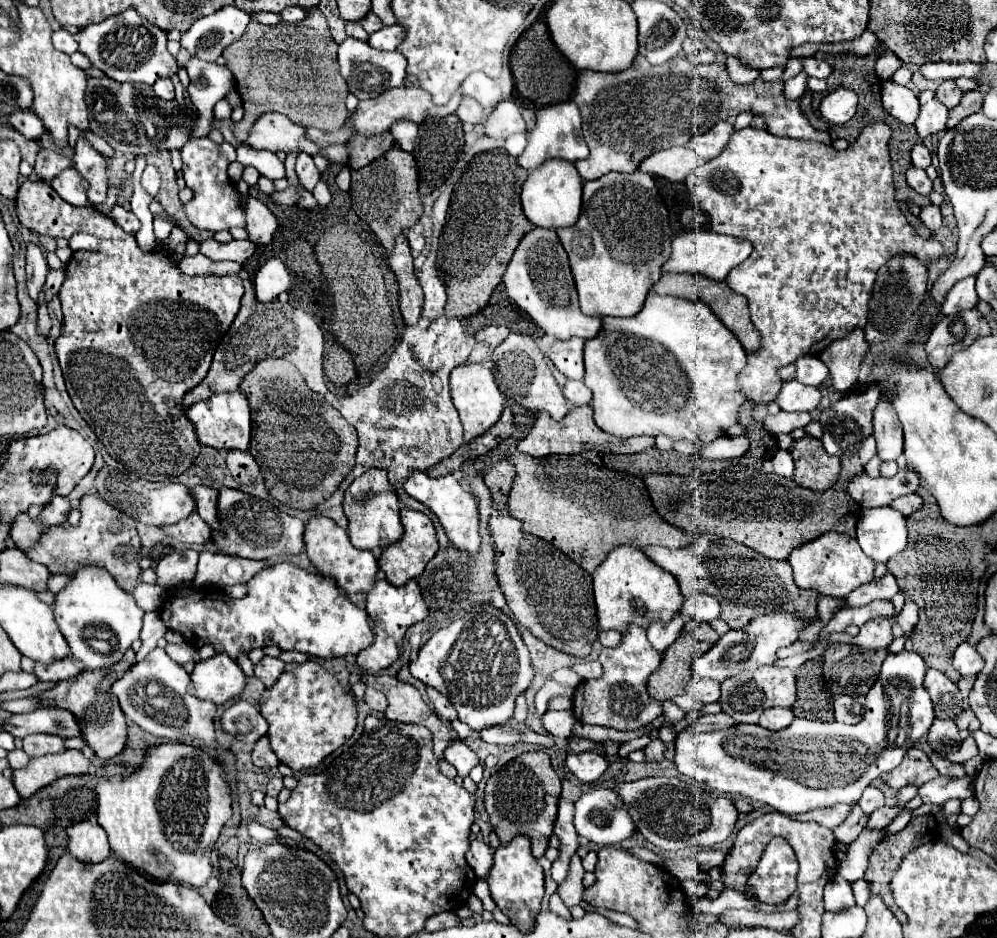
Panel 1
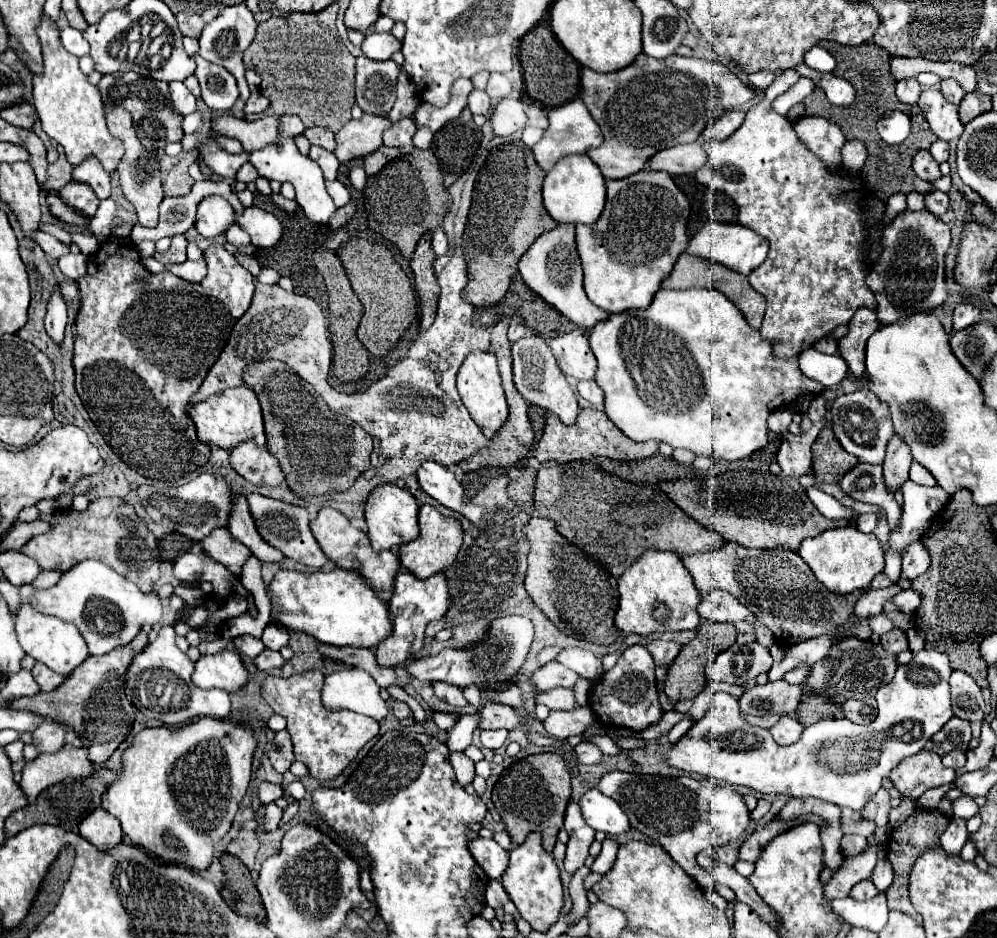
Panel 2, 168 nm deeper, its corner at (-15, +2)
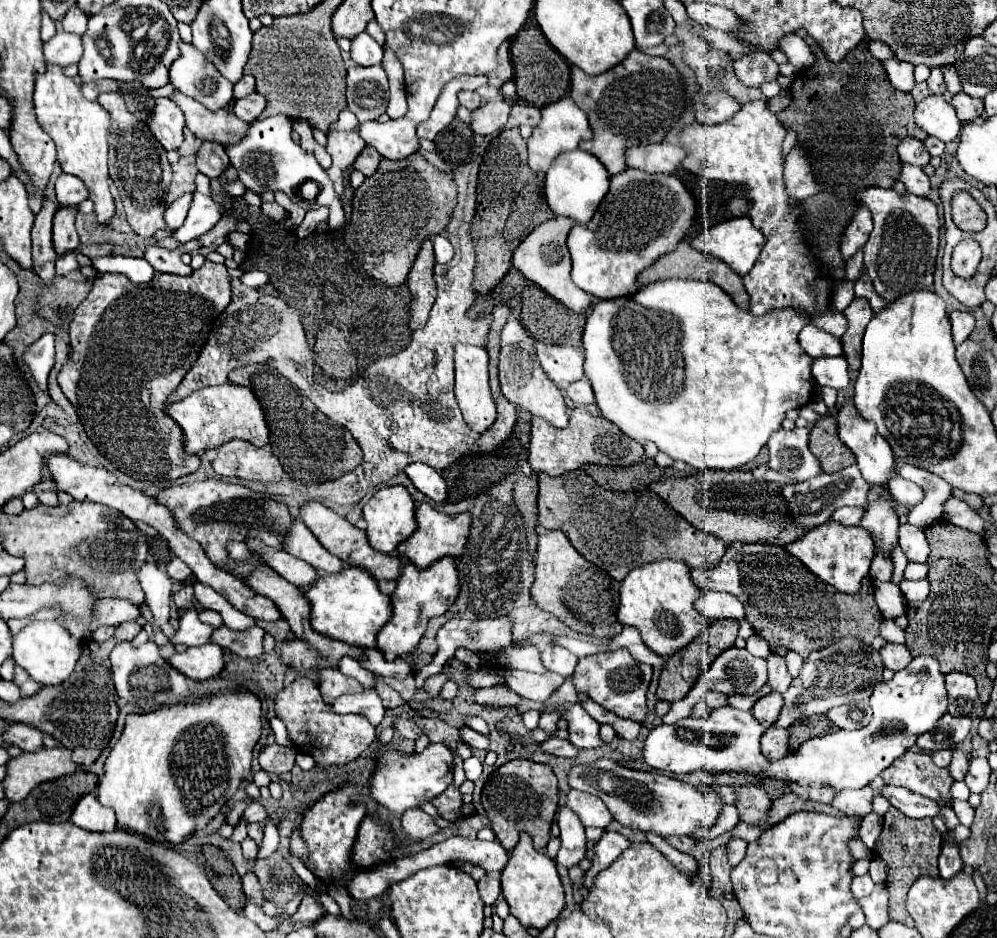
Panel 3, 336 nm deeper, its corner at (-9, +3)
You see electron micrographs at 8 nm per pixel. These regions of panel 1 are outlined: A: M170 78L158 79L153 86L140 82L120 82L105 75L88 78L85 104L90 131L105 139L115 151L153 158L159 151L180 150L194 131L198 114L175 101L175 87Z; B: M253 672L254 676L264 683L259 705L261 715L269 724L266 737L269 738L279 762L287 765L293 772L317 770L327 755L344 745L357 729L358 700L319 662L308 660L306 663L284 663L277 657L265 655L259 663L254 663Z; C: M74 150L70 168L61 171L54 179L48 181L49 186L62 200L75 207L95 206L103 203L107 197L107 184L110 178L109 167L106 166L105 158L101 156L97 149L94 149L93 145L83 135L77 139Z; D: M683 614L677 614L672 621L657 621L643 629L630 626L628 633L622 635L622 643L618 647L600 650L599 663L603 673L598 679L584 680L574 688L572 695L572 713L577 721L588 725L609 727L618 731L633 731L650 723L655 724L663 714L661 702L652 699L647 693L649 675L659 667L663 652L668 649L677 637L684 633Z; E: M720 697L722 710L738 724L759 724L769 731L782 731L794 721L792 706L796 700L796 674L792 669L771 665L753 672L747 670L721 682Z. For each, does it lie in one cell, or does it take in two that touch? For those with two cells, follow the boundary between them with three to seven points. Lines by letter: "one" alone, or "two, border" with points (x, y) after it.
A: two, border (152, 86), (153, 91), (160, 98), (174, 100)
B: two, border (286, 663), (273, 684), (264, 688)
C: two, border (70, 168), (85, 181), (87, 185), (86, 197), (90, 205)
D: two, border (646, 630), (648, 642), (661, 654)
E: two, border (791, 708), (784, 706), (767, 708), (758, 717), (758, 723)

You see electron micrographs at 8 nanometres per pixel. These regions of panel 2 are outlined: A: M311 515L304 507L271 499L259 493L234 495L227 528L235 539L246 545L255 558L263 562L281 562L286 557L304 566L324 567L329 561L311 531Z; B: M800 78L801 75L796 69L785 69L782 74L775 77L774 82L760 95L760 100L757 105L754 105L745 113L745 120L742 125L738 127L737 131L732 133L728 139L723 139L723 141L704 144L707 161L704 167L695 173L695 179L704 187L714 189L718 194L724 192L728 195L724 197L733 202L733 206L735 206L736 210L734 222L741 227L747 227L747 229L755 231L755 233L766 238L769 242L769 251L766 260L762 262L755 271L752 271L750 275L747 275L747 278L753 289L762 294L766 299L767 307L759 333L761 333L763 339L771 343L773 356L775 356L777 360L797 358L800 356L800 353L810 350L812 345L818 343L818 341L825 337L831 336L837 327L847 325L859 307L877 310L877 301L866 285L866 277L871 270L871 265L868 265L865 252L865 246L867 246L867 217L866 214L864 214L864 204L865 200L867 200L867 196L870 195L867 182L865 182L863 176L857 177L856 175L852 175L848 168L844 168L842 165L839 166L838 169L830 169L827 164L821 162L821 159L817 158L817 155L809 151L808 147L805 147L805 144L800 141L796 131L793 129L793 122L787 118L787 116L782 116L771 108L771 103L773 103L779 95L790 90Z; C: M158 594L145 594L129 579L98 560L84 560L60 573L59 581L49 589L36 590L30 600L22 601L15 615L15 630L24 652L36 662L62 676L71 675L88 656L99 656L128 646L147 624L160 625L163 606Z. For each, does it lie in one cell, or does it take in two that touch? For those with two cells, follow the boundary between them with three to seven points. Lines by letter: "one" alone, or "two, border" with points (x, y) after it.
A: two, border (246, 496), (248, 509), (257, 533), (275, 547), (284, 558)
B: one
C: two, border (25, 601), (37, 610), (70, 622), (84, 639), (89, 655)

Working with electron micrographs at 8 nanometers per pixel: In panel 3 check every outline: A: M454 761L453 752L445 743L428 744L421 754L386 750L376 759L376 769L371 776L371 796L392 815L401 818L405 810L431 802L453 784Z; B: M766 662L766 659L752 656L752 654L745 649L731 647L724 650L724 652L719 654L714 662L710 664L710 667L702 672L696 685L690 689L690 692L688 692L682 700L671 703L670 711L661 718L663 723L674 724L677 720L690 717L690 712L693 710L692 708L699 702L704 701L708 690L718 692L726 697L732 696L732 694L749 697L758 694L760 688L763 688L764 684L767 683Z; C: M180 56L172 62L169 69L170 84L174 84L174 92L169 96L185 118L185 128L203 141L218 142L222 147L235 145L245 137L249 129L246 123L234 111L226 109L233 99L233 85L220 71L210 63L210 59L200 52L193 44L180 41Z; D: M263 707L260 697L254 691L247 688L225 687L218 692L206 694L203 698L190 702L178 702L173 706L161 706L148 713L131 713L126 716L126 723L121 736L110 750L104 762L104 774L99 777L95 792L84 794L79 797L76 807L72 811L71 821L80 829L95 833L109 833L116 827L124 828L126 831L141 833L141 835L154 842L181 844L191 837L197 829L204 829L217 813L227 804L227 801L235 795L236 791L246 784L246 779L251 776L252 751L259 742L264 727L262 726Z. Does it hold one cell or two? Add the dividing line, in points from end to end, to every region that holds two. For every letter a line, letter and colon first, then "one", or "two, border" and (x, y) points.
A: one
B: one
C: two, border (176, 90), (189, 97), (193, 97), (212, 110), (225, 108)
D: two, border (95, 791), (97, 799), (113, 810), (117, 826)

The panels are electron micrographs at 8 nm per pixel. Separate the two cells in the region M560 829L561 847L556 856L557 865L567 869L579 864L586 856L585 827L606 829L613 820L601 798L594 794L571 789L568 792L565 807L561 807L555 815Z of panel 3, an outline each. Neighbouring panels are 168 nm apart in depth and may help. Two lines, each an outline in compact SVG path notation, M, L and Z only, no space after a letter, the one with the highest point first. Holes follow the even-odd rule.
M571 789L568 792L565 808L575 812L585 827L595 826L606 829L613 820L613 815L610 814L601 798L581 790Z
M565 807L558 809L555 820L560 826L559 838L561 841L555 863L570 869L571 866L579 864L580 860L586 856L585 826L582 825L575 812Z

